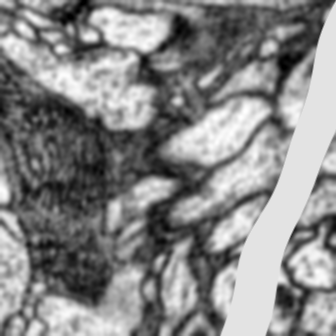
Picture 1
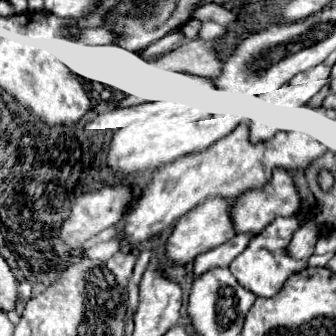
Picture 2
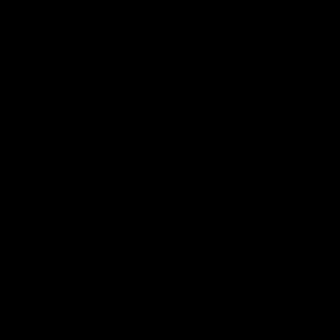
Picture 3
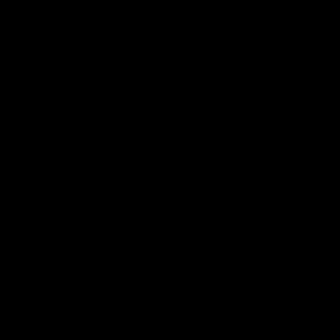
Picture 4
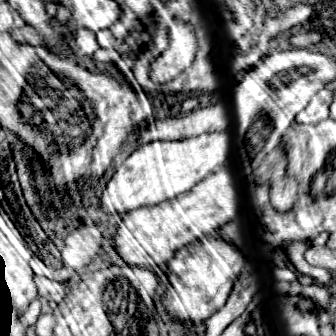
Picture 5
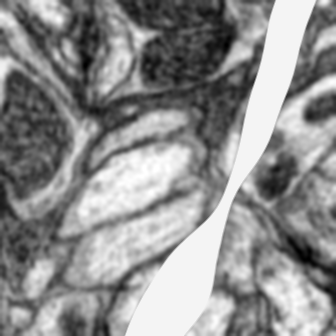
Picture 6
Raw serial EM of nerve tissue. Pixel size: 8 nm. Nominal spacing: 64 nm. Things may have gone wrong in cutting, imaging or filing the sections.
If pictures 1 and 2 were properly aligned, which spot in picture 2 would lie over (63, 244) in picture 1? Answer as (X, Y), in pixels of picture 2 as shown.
(30, 243)

